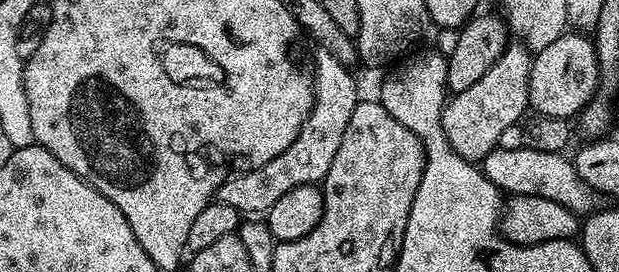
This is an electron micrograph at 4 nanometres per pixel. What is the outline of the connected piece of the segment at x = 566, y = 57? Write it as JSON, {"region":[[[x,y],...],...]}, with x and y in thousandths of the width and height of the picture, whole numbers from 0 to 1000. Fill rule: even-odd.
{"region":[[[927,110],[916,114],[898,154],[879,169],[879,184],[861,195],[853,287],[856,397],[872,426],[913,441],[932,430],[961,364],[966,287],[969,261],[958,143]]]}

